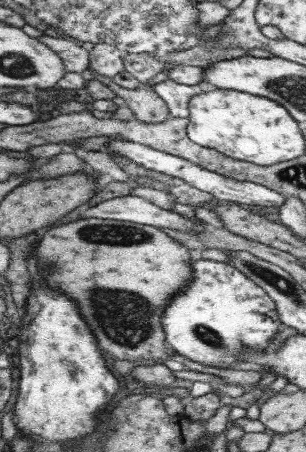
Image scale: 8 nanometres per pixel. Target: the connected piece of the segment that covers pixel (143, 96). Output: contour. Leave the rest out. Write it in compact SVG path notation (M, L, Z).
M92 72L92 78L112 90L116 96L124 100L135 119L142 123L160 123L167 119L168 108L157 93L149 86L138 86L136 89L122 88L113 83L111 77Z

